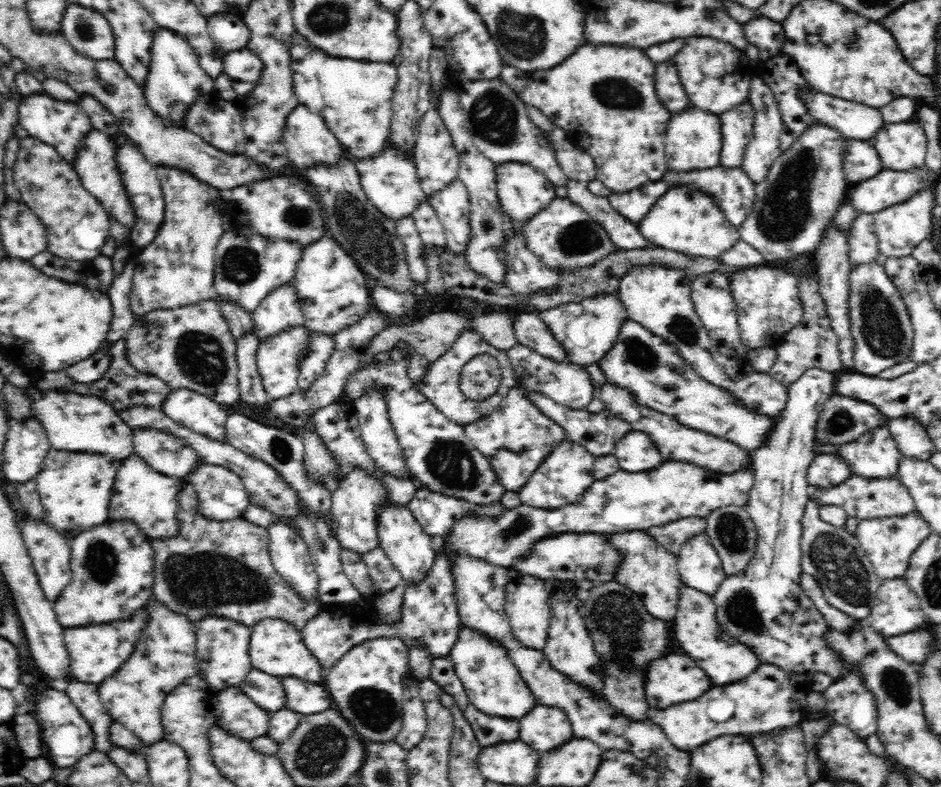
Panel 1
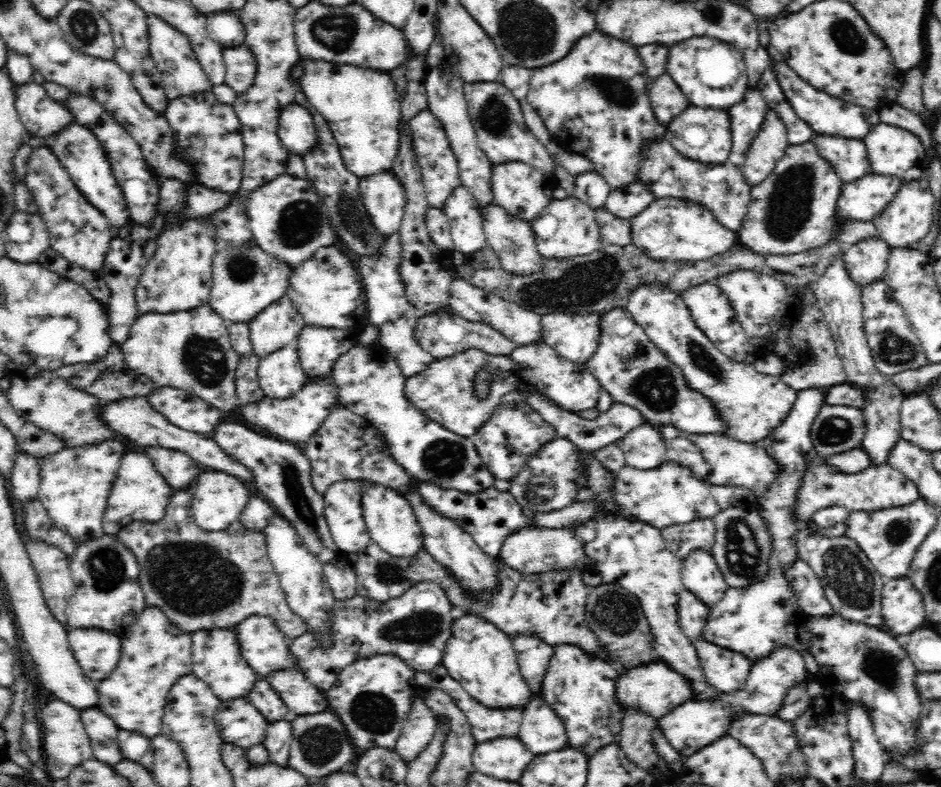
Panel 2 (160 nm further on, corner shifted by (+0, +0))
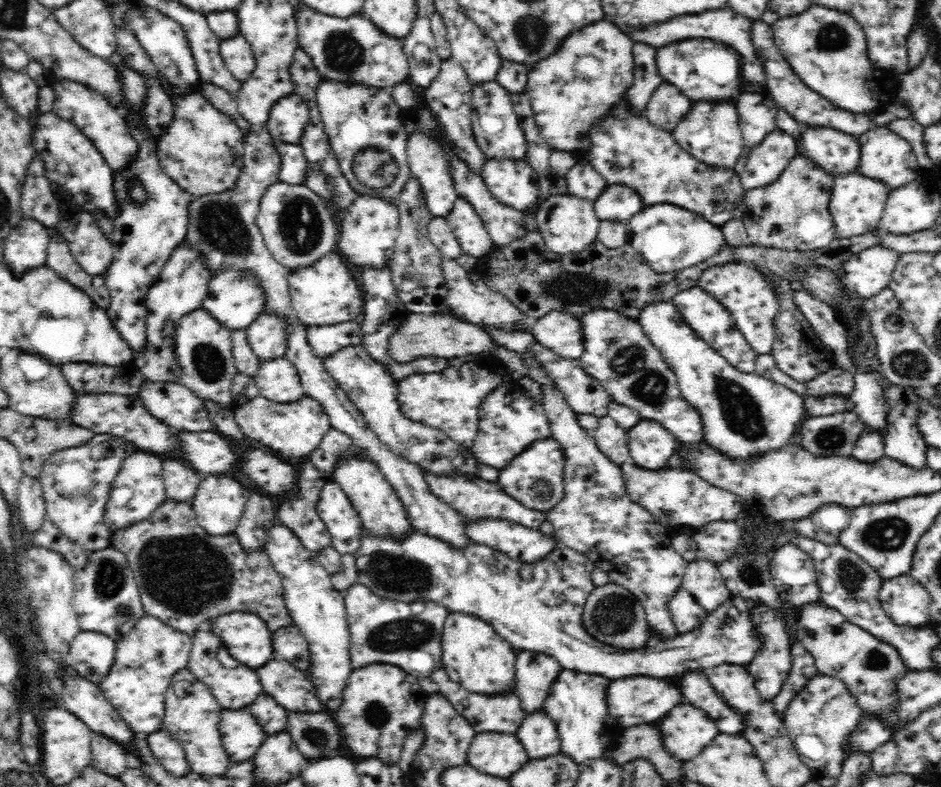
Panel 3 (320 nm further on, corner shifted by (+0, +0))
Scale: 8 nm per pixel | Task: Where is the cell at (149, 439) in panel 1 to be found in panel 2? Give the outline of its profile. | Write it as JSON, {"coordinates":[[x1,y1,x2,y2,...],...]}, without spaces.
{"coordinates":[[162,447,140,449,152,459,156,470,165,478,174,492,189,490,201,472,195,460,186,453]]}

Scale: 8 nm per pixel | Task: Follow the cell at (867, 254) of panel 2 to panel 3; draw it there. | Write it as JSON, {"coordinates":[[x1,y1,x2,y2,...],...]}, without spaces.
{"coordinates":[[882,245,852,254,841,271,844,285,862,300,872,301,881,291,888,290,898,262,900,254]]}

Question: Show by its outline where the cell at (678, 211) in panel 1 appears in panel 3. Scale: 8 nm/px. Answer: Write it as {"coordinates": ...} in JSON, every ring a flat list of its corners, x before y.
{"coordinates":[[673,204,644,206,626,220,626,225,627,244,632,246,657,274,674,273,690,266,701,265,719,254,726,245,724,234,717,225,695,212]]}

